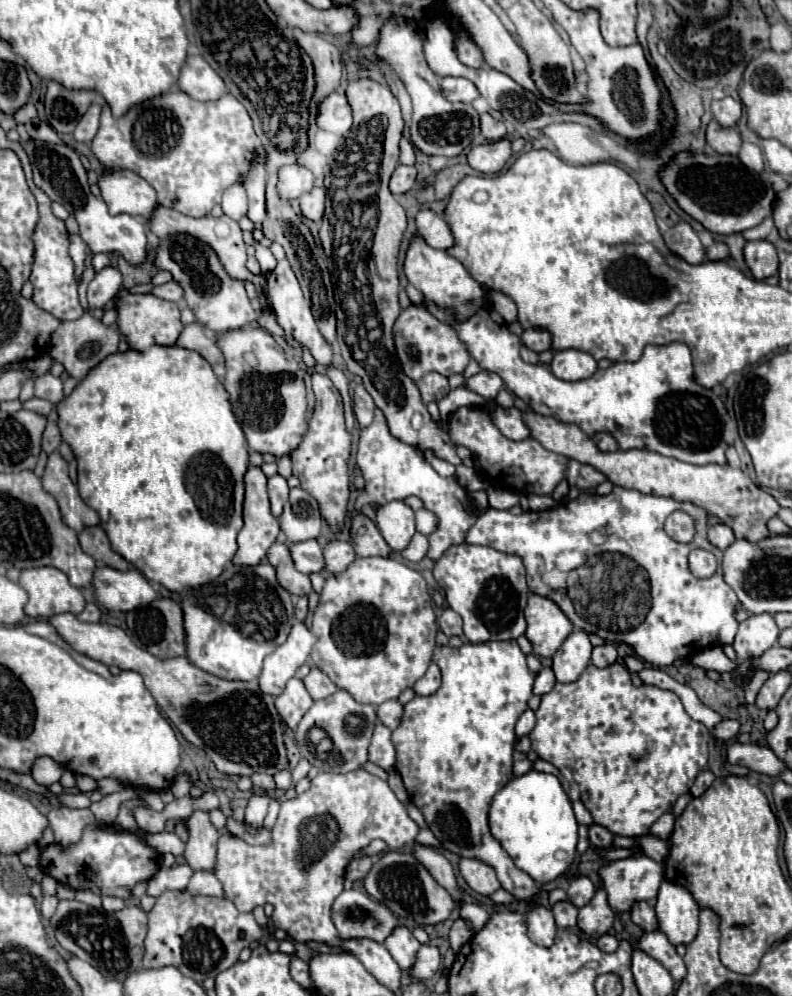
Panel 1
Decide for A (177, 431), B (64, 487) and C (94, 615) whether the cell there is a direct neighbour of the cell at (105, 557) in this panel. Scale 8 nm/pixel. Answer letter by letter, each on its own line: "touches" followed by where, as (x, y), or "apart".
A: touches (113, 548)
B: touches (88, 526)
C: apart

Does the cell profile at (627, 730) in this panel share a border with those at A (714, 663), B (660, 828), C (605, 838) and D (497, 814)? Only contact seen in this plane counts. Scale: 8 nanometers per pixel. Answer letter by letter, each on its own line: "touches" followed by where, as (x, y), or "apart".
A: apart
B: touches (658, 819)
C: touches (605, 828)
D: touches (565, 789)

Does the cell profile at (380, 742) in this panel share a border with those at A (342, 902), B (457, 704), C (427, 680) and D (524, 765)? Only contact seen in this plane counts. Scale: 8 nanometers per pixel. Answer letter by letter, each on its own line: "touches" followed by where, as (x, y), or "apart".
A: apart
B: touches (394, 748)
C: apart
D: apart

